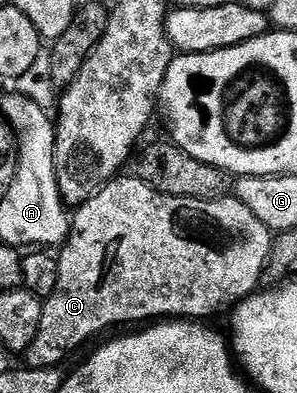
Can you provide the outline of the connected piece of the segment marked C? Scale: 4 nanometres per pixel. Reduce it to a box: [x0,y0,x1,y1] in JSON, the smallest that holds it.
[24,175,271,369]

